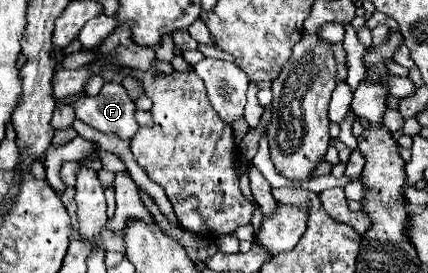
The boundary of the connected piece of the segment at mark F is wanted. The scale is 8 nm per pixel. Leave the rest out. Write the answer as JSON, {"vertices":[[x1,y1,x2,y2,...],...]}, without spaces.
{"vertices":[[105,83,95,97,83,97,73,103,75,115,101,133,113,133,115,137,129,141,139,125,135,119,135,103,127,97,123,85]]}

